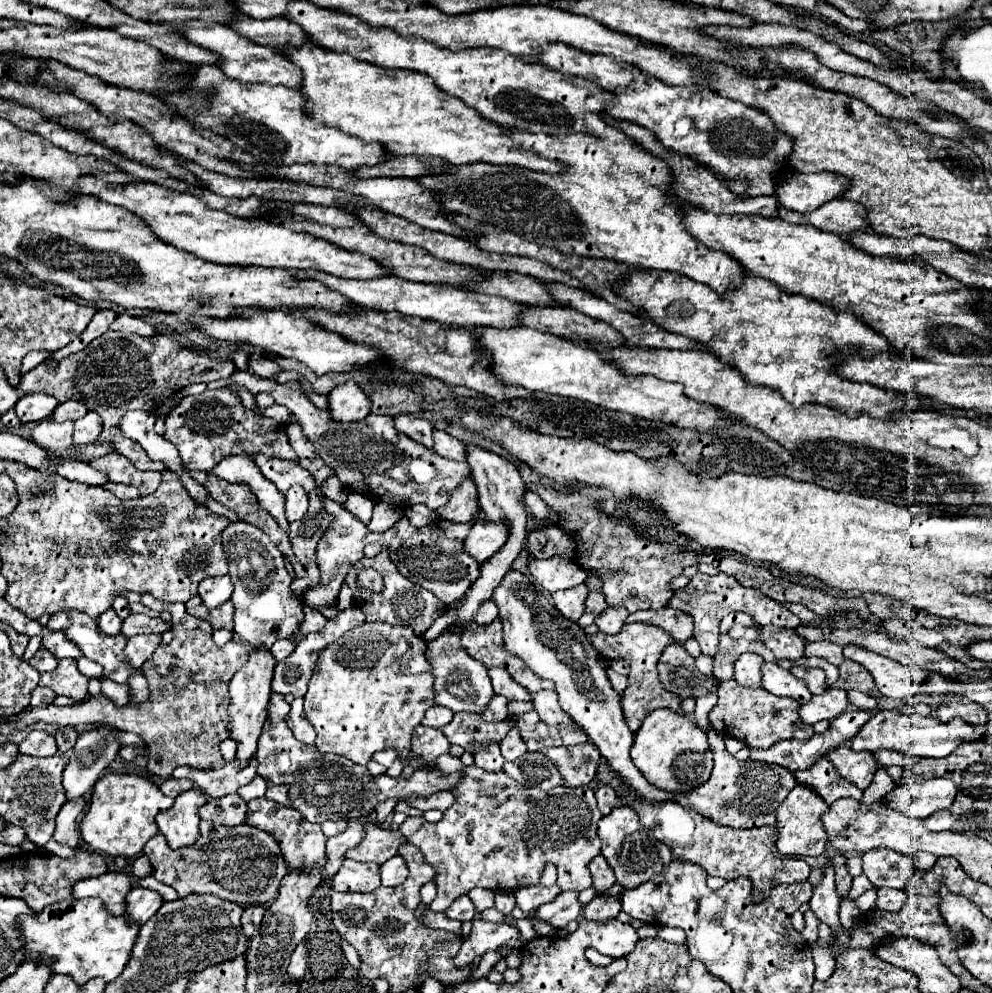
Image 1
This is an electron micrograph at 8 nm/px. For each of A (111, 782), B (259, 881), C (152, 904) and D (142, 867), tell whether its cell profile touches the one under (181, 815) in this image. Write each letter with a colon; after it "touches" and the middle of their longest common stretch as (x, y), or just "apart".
A: touches (159, 813)
B: touches (184, 846)
C: apart
D: apart

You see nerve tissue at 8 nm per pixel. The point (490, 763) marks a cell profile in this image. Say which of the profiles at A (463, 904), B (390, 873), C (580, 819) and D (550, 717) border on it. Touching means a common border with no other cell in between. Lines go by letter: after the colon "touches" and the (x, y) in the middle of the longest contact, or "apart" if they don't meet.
A: apart
B: apart
C: touches (485, 769)
D: apart

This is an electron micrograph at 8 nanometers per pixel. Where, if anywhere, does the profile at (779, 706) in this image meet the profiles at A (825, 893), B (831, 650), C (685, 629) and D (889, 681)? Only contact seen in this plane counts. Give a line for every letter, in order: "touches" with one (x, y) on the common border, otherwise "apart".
A: apart
B: apart
C: apart
D: apart

